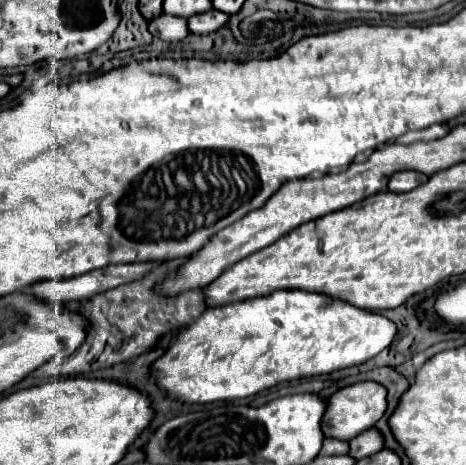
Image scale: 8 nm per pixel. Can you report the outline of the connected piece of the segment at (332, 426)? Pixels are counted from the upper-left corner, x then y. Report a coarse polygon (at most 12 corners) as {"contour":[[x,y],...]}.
{"contour":[[357,382],[329,398],[329,436],[351,440],[387,412],[387,390]]}

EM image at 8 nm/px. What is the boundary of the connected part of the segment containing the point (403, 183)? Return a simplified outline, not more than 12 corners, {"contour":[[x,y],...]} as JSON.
{"contour":[[415,170],[395,172],[389,180],[391,192],[409,192],[427,182]]}

